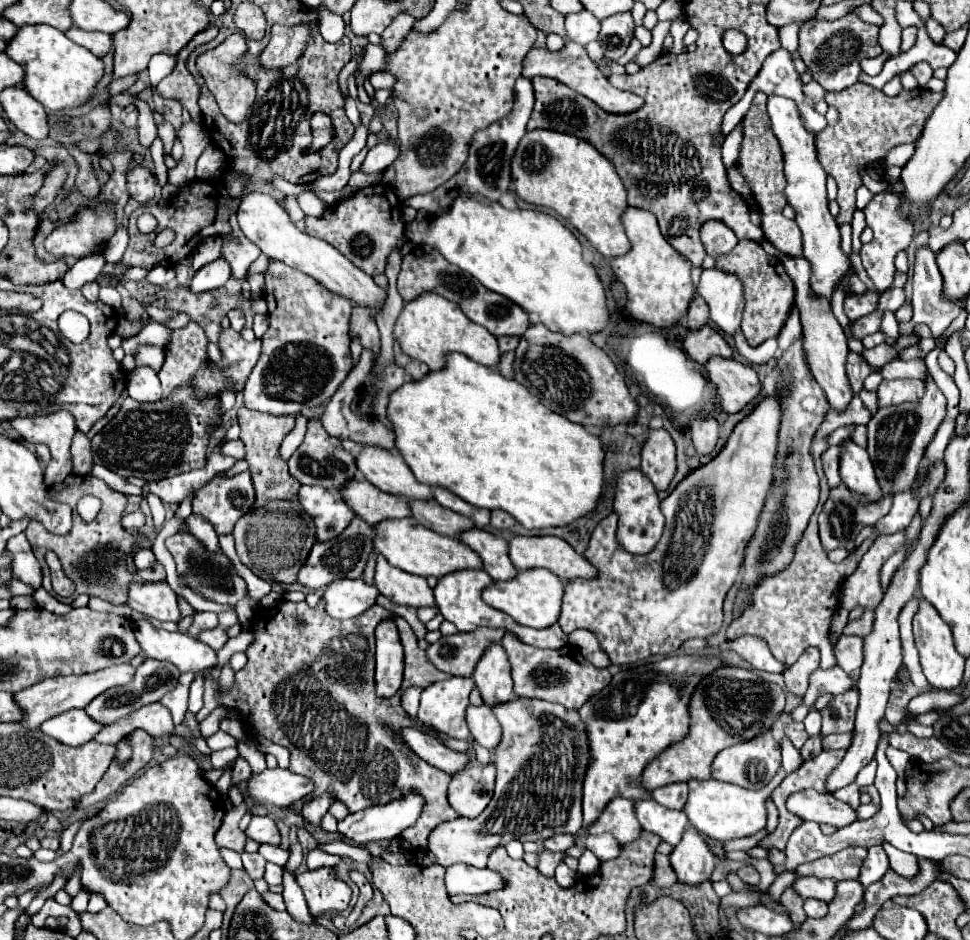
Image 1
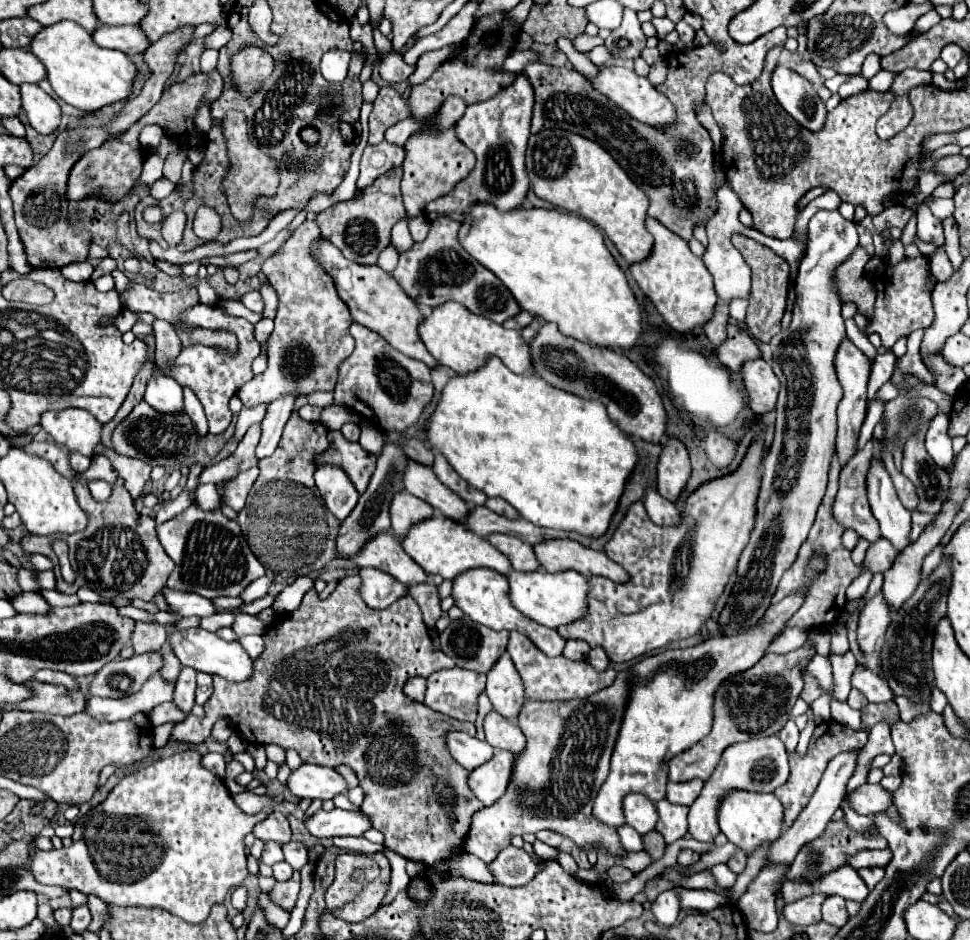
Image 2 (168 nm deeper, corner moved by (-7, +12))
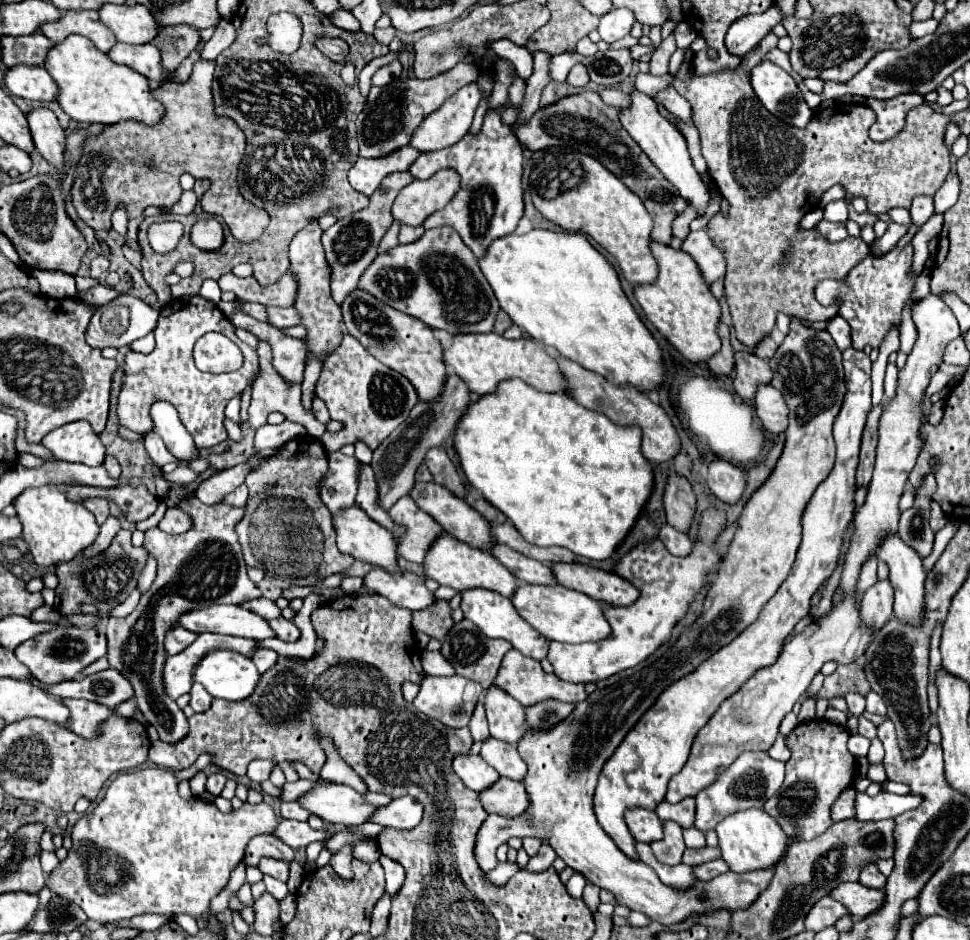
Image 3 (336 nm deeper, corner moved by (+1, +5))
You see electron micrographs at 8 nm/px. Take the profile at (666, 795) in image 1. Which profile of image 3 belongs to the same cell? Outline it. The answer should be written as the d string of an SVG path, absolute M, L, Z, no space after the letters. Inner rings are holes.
M685 797L685 801L677 803L677 805L669 805L667 801L661 801L661 805L657 805L655 813L663 819L663 821L675 821L681 827L691 827L693 819L695 819L695 799Z

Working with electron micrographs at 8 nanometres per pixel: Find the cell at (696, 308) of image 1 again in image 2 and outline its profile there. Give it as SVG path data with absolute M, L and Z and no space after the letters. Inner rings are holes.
M719 302L717 304L717 308L715 308L715 316L713 316L713 320L705 326L705 336L709 338L709 342L713 344L713 346L719 346L719 344L723 344L725 342L725 338L727 338L727 322L729 322L729 308L727 308L727 304L723 304L723 302Z

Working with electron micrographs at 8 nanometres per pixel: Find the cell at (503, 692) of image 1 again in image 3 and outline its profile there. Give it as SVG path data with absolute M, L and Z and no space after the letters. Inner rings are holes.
M491 685L485 691L485 711L487 711L487 721L489 721L489 731L491 737L507 741L507 743L517 743L523 733L525 733L525 711L509 693L497 689L497 685Z

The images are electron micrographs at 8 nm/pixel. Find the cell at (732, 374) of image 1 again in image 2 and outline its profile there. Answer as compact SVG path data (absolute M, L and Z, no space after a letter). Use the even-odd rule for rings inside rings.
M765 360L747 362L741 370L741 378L743 378L745 390L747 390L749 406L755 414L763 416L763 414L775 410L781 384Z

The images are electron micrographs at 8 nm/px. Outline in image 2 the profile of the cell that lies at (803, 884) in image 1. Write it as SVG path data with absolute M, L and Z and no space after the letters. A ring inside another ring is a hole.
M843 866L841 870L827 874L825 878L821 878L817 888L825 894L835 894L835 896L841 896L845 900L855 900L855 902L863 902L869 896L869 888L865 886L857 870L853 870L851 866Z

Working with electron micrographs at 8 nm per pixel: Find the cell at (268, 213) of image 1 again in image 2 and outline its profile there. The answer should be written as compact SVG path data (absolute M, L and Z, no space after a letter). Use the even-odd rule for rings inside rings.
M319 238L313 244L313 254L323 264L327 274L333 276L337 294L347 304L347 308L357 324L379 334L383 340L387 340L395 350L403 352L405 356L419 360L419 362L427 364L429 368L439 366L439 362L427 352L427 348L421 342L419 332L417 332L417 328L423 324L425 316L421 314L417 304L397 286L397 282L391 274L387 274L379 266L357 266L357 264L349 262L345 256L341 256L341 252L335 246L329 246L329 242L325 242L325 238Z

